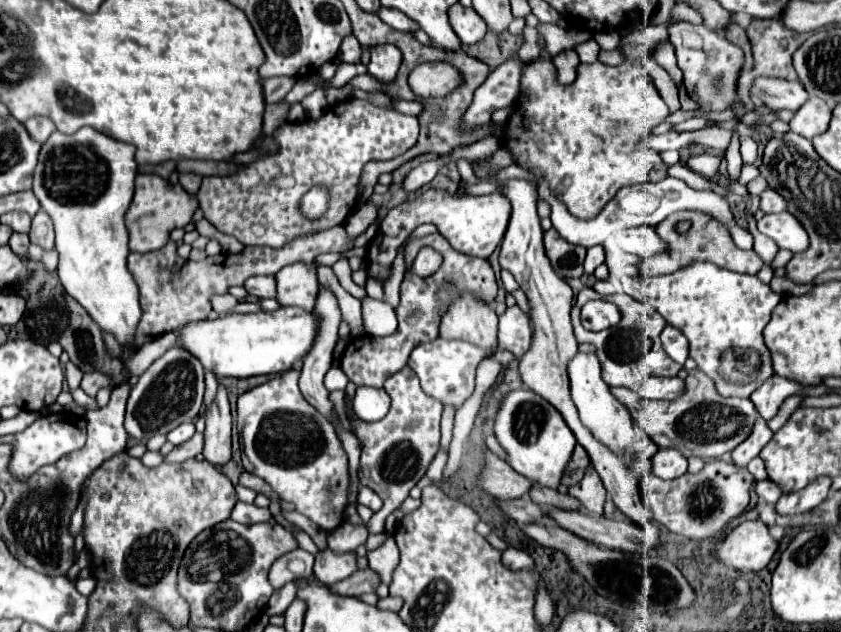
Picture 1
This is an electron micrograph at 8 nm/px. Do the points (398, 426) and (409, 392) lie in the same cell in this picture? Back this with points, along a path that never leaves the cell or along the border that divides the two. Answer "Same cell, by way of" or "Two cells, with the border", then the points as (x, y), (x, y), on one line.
Same cell, by way of (400, 422)

